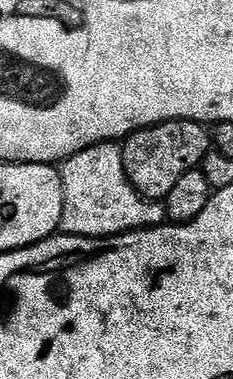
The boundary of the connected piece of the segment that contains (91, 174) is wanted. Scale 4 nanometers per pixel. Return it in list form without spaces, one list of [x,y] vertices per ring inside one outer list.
[[[121,144],[90,145],[67,161],[61,162],[60,172],[64,187],[64,215],[60,226],[63,234],[71,237],[118,237],[121,233],[131,233],[137,229],[153,229],[155,225],[163,224],[167,220],[165,204],[140,196],[128,179]]]

